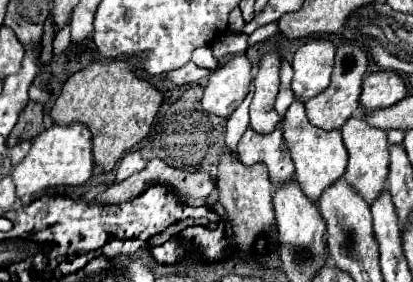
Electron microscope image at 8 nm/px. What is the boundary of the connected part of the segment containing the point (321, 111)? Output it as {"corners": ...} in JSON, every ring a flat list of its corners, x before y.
{"corners":[[342,43,336,51,336,65,334,65,334,73,332,73,332,83,328,87,328,91,316,95,316,99,310,99,304,107,306,107,306,117,308,121,324,131,334,131,340,129,356,111,358,111,358,97,360,97,360,89,362,89,362,77,368,65,368,57,366,51,362,47,356,47,354,43]]}

